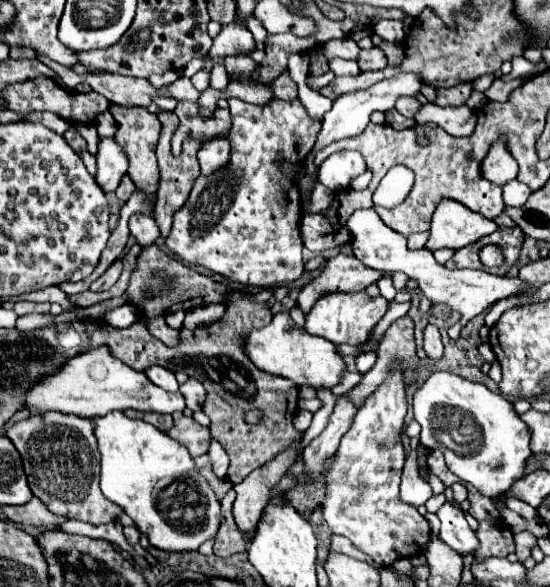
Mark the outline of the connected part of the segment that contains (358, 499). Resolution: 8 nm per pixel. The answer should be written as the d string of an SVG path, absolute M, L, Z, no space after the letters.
M394 372L356 412L350 430L342 436L340 446L332 458L330 468L326 470L326 496L322 502L322 516L334 534L346 536L358 550L368 554L378 566L390 566L398 558L420 556L424 546L430 542L430 524L418 512L416 506L404 504L398 498L400 474L404 468L404 444L400 438L404 416L406 416L406 398L404 398L404 376Z

